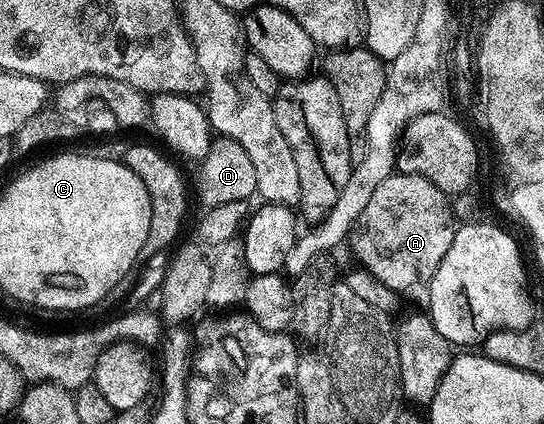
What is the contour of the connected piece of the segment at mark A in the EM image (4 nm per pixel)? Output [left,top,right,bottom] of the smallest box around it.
[352,172,456,292]

